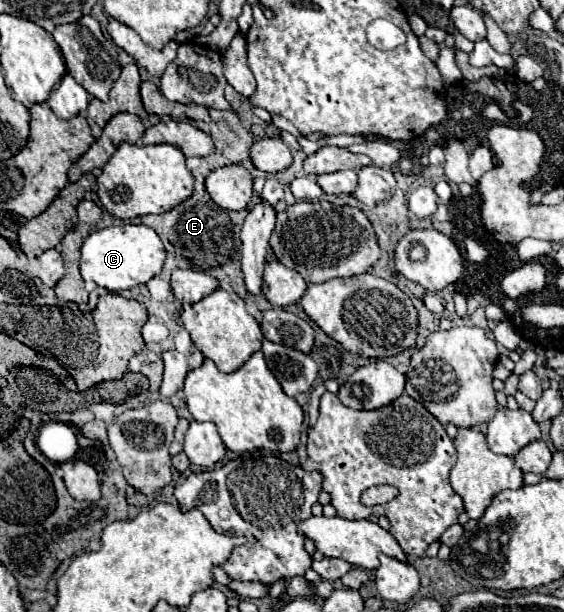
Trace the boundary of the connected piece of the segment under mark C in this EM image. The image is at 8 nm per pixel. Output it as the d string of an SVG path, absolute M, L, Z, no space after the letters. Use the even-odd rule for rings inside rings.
M121 225L93 231L81 247L81 275L85 281L95 281L111 293L133 289L155 277L165 261L165 249L159 235L145 225Z

